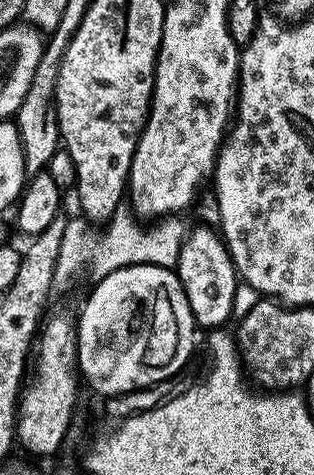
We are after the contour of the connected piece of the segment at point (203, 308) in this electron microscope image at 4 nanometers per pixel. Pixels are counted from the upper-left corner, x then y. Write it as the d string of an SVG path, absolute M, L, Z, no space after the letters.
M200 226L197 230L192 230L188 234L188 239L181 241L178 246L178 257L174 263L176 275L180 278L182 288L186 292L186 300L192 309L192 315L196 321L197 327L201 331L215 331L232 314L232 305L236 302L236 282L238 286L238 275L236 265L232 263L232 257L228 251L228 245L224 243L219 229L208 226Z

